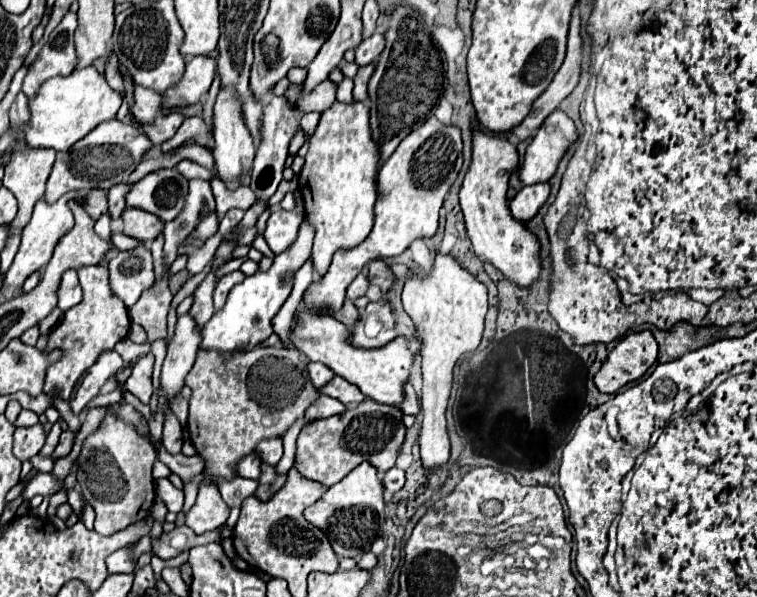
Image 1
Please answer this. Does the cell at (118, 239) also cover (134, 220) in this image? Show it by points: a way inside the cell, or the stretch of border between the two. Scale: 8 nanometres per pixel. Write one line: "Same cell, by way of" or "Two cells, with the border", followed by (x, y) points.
Two cells, with the border (123, 232), (127, 234), (128, 237), (144, 242), (144, 245)

